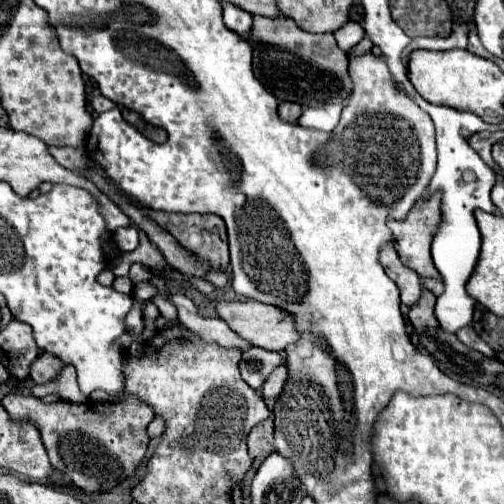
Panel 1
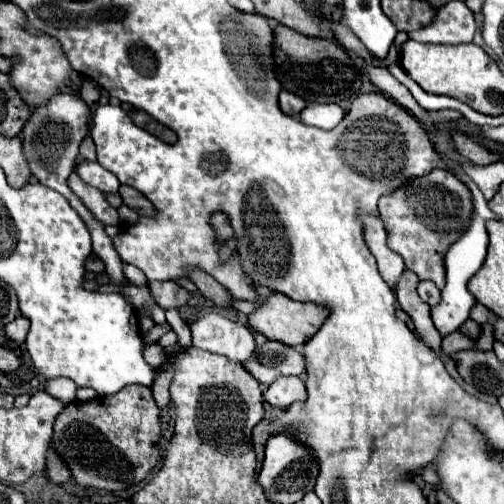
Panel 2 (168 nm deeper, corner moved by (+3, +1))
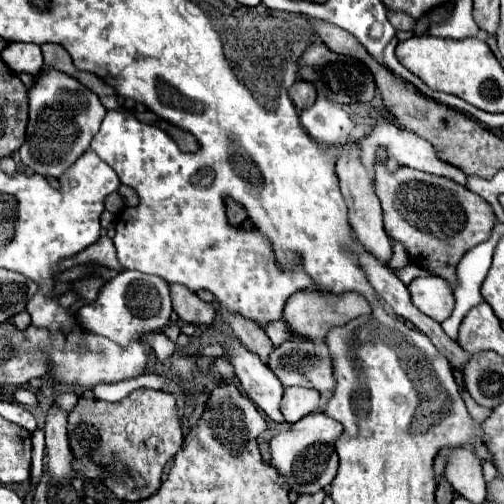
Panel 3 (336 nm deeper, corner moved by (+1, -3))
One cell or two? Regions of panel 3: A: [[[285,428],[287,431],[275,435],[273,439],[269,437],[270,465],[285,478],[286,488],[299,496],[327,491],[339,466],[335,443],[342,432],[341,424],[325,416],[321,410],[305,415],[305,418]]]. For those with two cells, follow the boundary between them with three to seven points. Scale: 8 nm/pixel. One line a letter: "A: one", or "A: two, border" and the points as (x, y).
A: one

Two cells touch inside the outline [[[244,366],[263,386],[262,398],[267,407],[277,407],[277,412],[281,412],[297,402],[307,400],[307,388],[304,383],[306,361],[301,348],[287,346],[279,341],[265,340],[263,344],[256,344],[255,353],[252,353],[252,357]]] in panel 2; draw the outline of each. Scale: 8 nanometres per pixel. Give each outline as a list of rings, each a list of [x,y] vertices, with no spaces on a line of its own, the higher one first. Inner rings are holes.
[[[279,341],[257,343],[255,353],[244,366],[263,388],[282,376],[306,376],[306,361],[301,348],[287,346]]]
[[[282,376],[264,387],[262,392],[265,405],[277,407],[281,412],[297,402],[305,402],[308,398],[304,378],[297,376]]]

